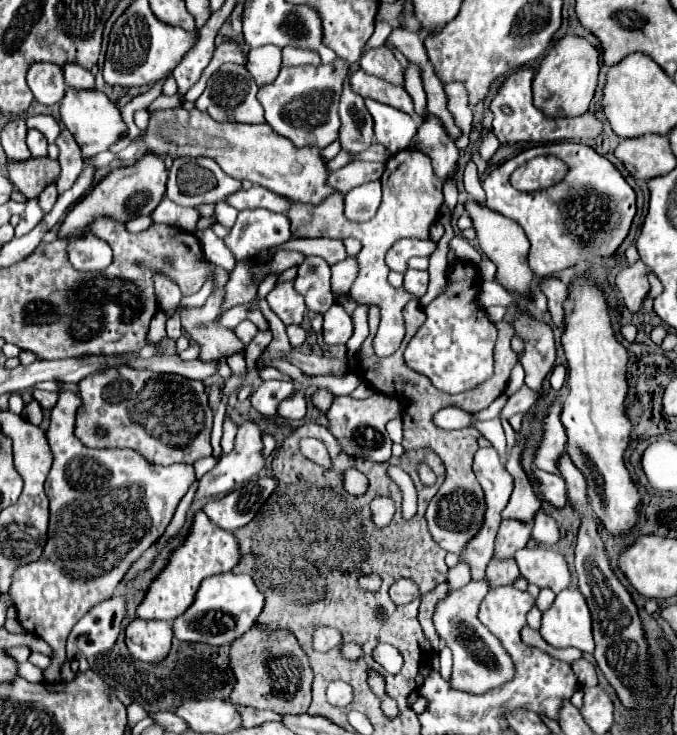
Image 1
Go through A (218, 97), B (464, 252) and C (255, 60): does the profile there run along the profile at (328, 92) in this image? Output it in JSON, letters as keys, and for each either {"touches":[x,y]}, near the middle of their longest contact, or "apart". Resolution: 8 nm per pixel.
{"A":{"touches":[260,105]},"B":"apart","C":{"touches":[272,80]}}

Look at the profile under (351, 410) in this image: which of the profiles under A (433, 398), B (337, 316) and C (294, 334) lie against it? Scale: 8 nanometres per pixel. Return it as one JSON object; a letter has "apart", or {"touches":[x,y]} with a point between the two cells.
{"A":{"touches":[393,397]},"B":"apart","C":"apart"}

